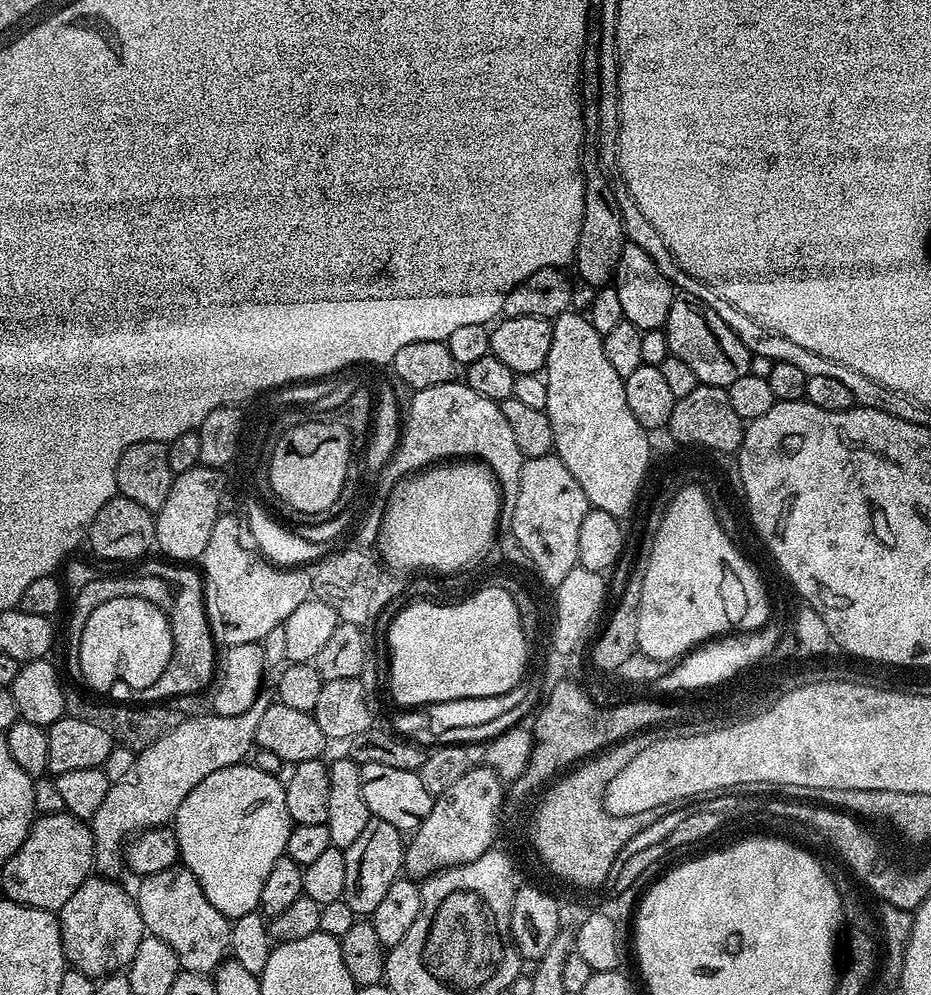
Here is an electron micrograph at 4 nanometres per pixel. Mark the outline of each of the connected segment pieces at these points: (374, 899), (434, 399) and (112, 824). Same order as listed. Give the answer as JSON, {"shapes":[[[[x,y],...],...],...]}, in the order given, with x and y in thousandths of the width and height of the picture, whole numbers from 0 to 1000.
{"shapes":[[[[401,822],[393,826],[393,834],[389,834],[380,850],[369,853],[372,894],[368,905],[376,911],[376,915],[382,917],[383,922],[398,922],[406,907],[410,907],[410,902],[415,899],[415,894],[419,894],[419,890],[431,883],[436,844],[430,840],[433,840],[431,833],[419,830],[419,826]]],[[[487,384],[475,388],[449,390],[441,395],[438,419],[432,422],[429,446],[425,447],[420,462],[412,467],[411,480],[417,484],[434,481],[469,464],[481,464],[487,460],[510,460],[524,467],[537,486],[539,511],[549,517],[556,505],[556,479],[565,459],[556,452],[552,436],[539,416],[536,405],[526,400],[518,400],[501,384]]],[[[276,699],[273,710],[260,718],[222,718],[206,720],[203,724],[202,721],[194,723],[193,728],[174,738],[170,746],[146,756],[146,765],[144,770],[140,770],[140,778],[120,785],[105,818],[101,818],[97,826],[103,855],[101,872],[106,879],[113,882],[128,881],[128,876],[132,877],[135,872],[132,855],[146,837],[188,825],[191,810],[200,806],[200,798],[204,798],[204,794],[208,794],[217,782],[230,778],[230,774],[238,774],[267,763],[275,747],[277,726],[281,718],[286,718],[290,707],[286,699]]]]}

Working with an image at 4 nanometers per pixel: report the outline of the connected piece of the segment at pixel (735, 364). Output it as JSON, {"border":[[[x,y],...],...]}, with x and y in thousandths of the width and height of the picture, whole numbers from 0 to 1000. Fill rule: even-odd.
{"border":[[[730,293],[723,298],[712,331],[716,336],[719,355],[733,361],[745,373],[749,385],[781,390],[806,376],[808,355],[767,312],[744,296]]]}

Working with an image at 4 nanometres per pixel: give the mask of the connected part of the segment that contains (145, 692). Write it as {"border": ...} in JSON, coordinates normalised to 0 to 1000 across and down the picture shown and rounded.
{"border":[[[158,562],[149,578],[168,579],[179,585],[186,593],[183,614],[180,617],[184,629],[184,659],[178,670],[170,679],[169,685],[150,692],[137,690],[135,685],[122,685],[117,692],[117,698],[121,705],[130,707],[160,708],[179,705],[178,702],[198,699],[215,694],[229,686],[234,669],[234,649],[226,633],[223,618],[220,615],[219,587],[216,576],[206,569],[188,567],[178,563]]]}

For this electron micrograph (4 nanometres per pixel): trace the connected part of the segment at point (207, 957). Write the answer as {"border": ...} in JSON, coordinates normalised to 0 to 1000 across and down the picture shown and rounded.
{"border":[[[197,870],[180,872],[170,878],[154,881],[147,888],[144,904],[153,921],[156,936],[174,943],[191,963],[199,977],[231,978],[246,960],[245,944],[249,938],[246,922],[240,921],[217,898],[213,882]]]}

